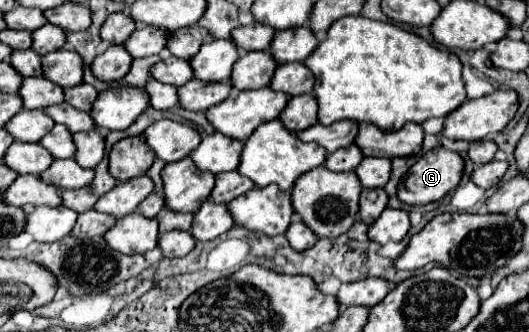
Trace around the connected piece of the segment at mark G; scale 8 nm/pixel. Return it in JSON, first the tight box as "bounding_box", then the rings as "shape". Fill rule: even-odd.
{"bounding_box":[396,149,464,205],"shape":[[[432,149],[428,153],[424,153],[406,173],[406,177],[398,183],[396,191],[398,191],[398,199],[408,203],[408,205],[428,205],[434,203],[438,199],[442,199],[446,193],[450,193],[452,189],[456,189],[456,185],[460,183],[462,177],[462,169],[464,169],[464,161],[458,153],[448,151],[448,149]]]}

